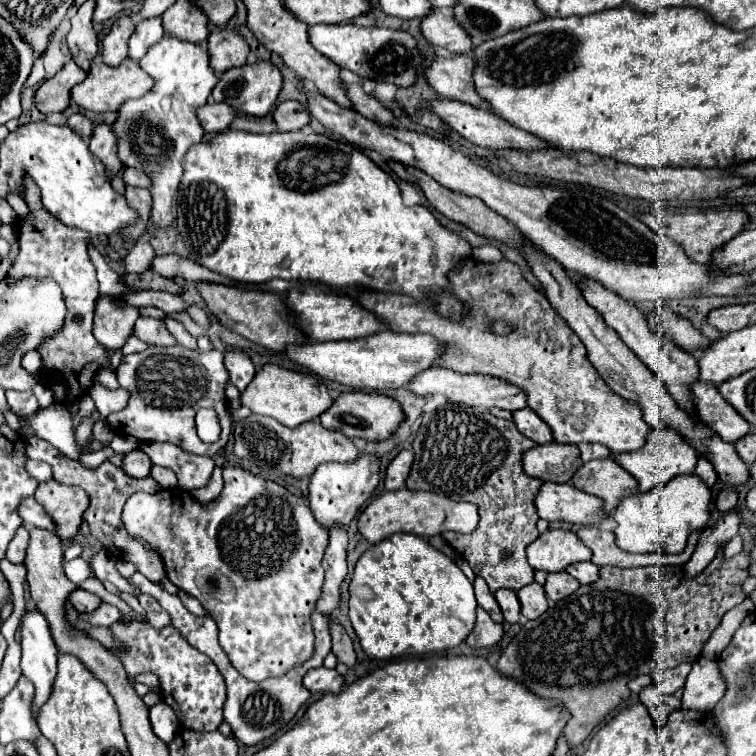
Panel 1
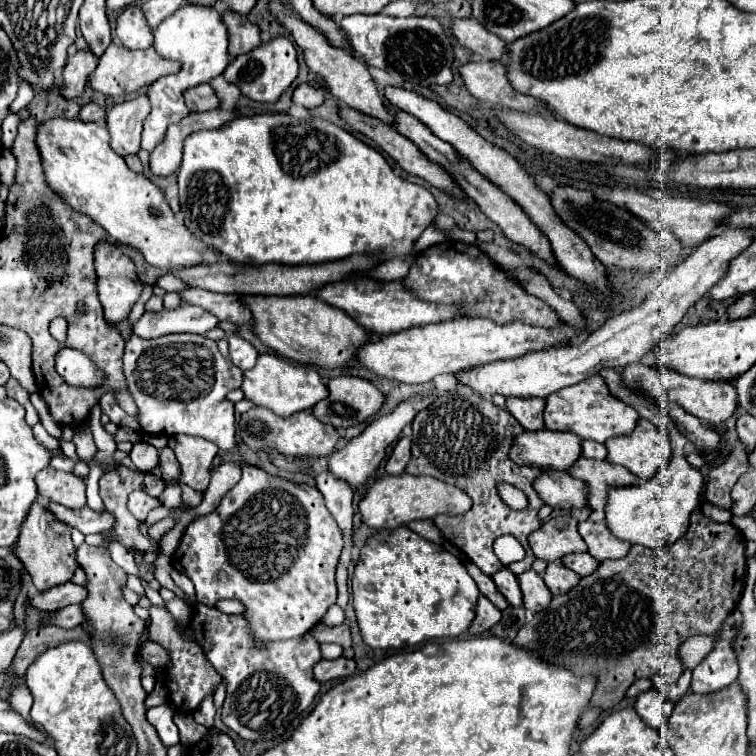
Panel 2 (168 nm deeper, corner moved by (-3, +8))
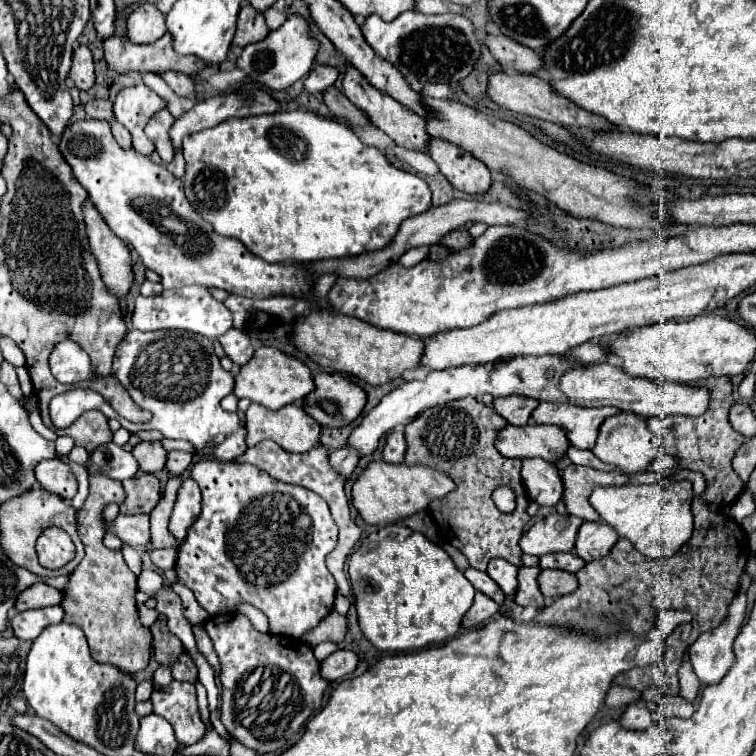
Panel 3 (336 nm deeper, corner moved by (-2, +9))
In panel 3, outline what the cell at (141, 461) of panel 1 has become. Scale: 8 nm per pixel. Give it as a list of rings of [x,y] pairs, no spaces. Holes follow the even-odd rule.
[[[142,441],[132,449],[132,455],[144,473],[158,473],[166,465],[166,451],[160,441]]]

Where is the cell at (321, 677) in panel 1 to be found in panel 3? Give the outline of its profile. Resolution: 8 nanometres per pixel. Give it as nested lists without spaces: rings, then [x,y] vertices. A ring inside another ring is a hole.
[[[336,651],[334,655],[326,657],[322,663],[320,663],[320,675],[326,679],[326,681],[336,681],[340,677],[346,677],[350,675],[358,665],[358,655],[354,651]]]

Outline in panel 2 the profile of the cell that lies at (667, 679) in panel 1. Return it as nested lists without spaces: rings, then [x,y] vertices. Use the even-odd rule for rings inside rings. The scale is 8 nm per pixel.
[[[683,672],[683,676],[679,678],[679,682],[673,684],[673,686],[669,686],[669,690],[667,690],[667,698],[669,698],[673,704],[677,704],[677,702],[681,700],[681,696],[687,692],[687,688],[689,688],[689,680],[691,680],[691,672]]]

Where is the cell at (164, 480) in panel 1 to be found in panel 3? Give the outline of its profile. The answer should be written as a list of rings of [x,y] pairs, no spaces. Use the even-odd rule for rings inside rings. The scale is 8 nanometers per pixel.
[[[168,451],[166,469],[170,475],[182,475],[192,463],[192,455],[186,451]]]

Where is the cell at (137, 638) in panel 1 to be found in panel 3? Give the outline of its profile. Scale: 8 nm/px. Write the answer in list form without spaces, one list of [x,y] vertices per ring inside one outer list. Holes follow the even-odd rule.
[[[172,681],[168,685],[168,693],[165,693],[167,687],[154,682],[153,687],[150,700],[154,703],[154,713],[164,717],[174,727],[180,745],[196,743],[204,735],[206,725],[200,719],[194,685]]]

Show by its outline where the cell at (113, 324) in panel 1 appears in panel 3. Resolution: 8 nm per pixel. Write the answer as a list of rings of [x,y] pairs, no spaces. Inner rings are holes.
[[[90,201],[84,203],[84,221],[90,241],[90,251],[98,261],[98,269],[102,273],[106,289],[114,297],[124,299],[134,285],[132,257],[126,243],[122,243],[122,239],[118,239],[106,227],[106,223],[102,223],[98,211],[94,211],[94,205]]]

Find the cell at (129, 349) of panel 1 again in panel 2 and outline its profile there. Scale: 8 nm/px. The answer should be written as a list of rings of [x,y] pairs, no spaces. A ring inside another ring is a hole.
[[[181,300],[177,308],[163,308],[159,312],[143,312],[143,316],[133,324],[133,334],[141,338],[159,338],[173,332],[193,332],[205,334],[219,326],[219,320],[207,310],[187,304]]]

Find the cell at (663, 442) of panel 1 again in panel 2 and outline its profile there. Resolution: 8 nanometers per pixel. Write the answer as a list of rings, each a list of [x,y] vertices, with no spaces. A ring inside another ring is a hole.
[[[639,418],[635,430],[627,436],[617,436],[605,442],[607,460],[625,466],[637,478],[647,480],[665,466],[671,458],[671,444],[667,432],[659,430],[645,418]]]

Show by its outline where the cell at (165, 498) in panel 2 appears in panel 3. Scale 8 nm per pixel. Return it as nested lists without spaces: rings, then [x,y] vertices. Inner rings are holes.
[[[118,515],[114,521],[104,521],[106,533],[112,533],[122,539],[122,543],[130,547],[138,547],[150,541],[150,525],[148,525],[148,515]]]

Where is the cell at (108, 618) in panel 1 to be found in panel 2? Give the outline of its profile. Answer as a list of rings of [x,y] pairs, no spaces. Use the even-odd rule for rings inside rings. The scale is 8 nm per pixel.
[[[69,606],[69,608],[63,608],[63,610],[57,610],[53,616],[51,616],[51,620],[43,620],[43,624],[47,626],[47,624],[53,624],[53,626],[59,626],[59,628],[75,628],[75,626],[79,626],[81,622],[83,622],[83,618],[85,618],[85,614],[83,614],[83,608],[81,606]]]

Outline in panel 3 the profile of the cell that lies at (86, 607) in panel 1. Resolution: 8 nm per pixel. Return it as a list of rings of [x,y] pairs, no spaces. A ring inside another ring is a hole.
[[[36,583],[22,591],[22,595],[16,601],[18,611],[28,611],[28,609],[42,609],[42,607],[52,607],[60,605],[64,601],[64,593],[56,587],[50,587],[46,583]]]

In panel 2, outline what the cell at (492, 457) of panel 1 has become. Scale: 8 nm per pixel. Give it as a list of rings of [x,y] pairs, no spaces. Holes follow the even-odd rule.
[[[447,392],[437,396],[431,406],[421,410],[413,418],[413,438],[411,438],[411,460],[407,464],[409,474],[427,474],[447,484],[461,488],[473,500],[473,506],[463,516],[435,516],[433,522],[443,532],[443,536],[455,544],[473,564],[477,564],[485,574],[495,574],[501,568],[499,558],[493,552],[493,542],[503,534],[517,534],[517,540],[525,548],[525,558],[511,562],[509,570],[513,574],[527,572],[535,560],[527,544],[527,536],[541,526],[537,518],[543,500],[533,490],[533,480],[539,476],[539,468],[517,466],[509,460],[509,448],[517,434],[523,432],[523,426],[503,408],[495,406],[489,400],[483,400],[475,394]],[[497,482],[509,482],[521,488],[527,494],[529,506],[521,512],[507,508],[499,494]]]

